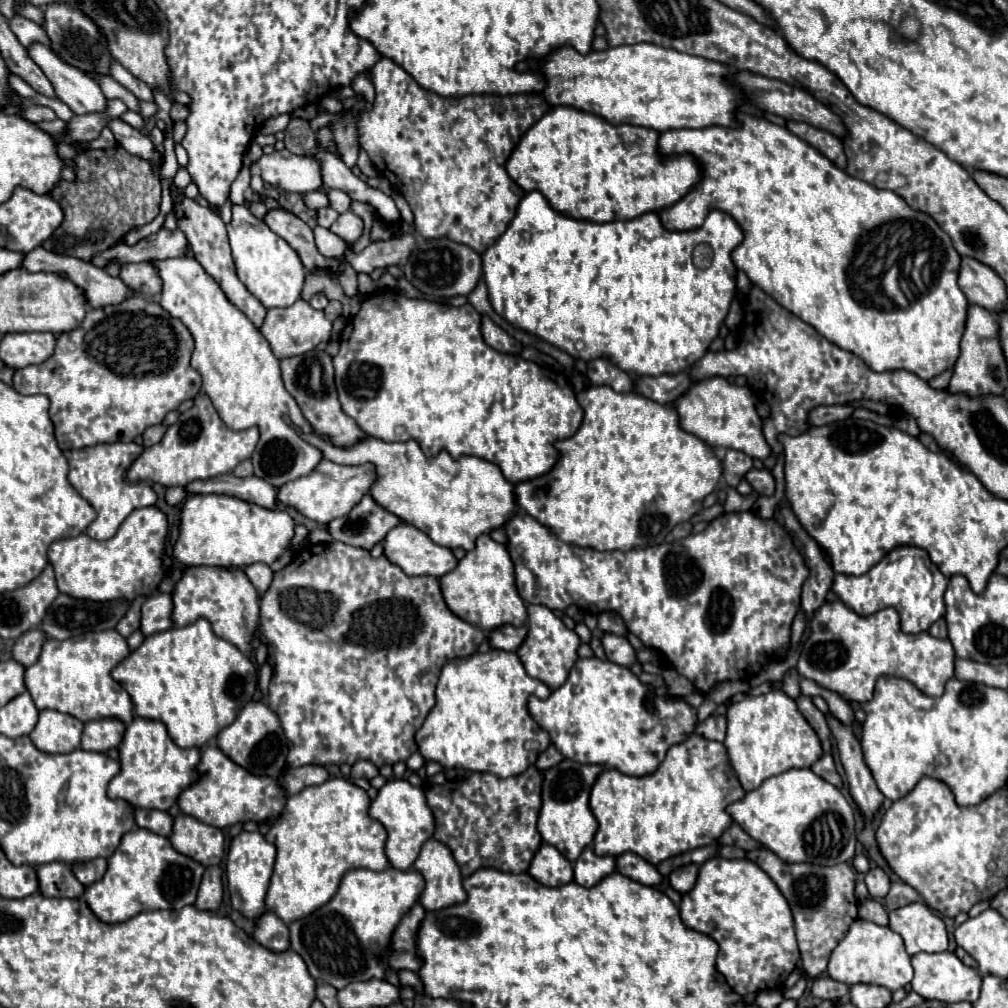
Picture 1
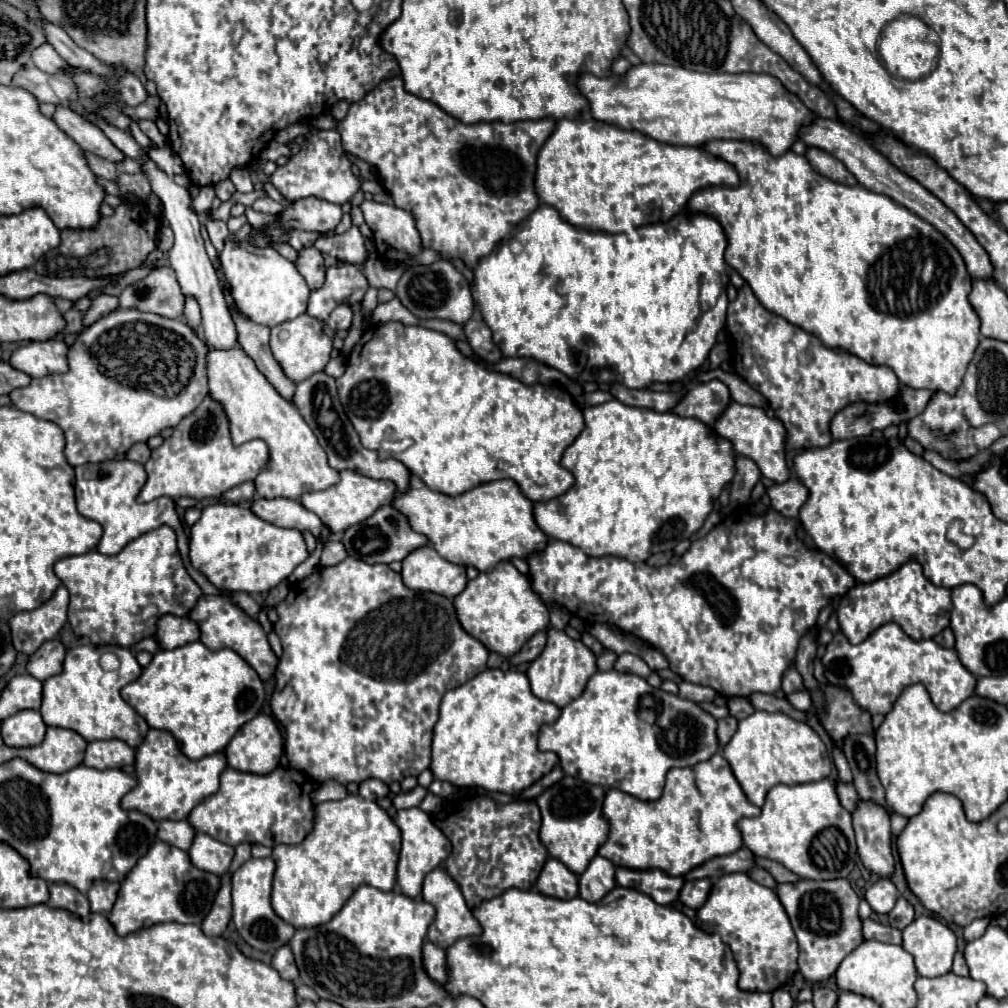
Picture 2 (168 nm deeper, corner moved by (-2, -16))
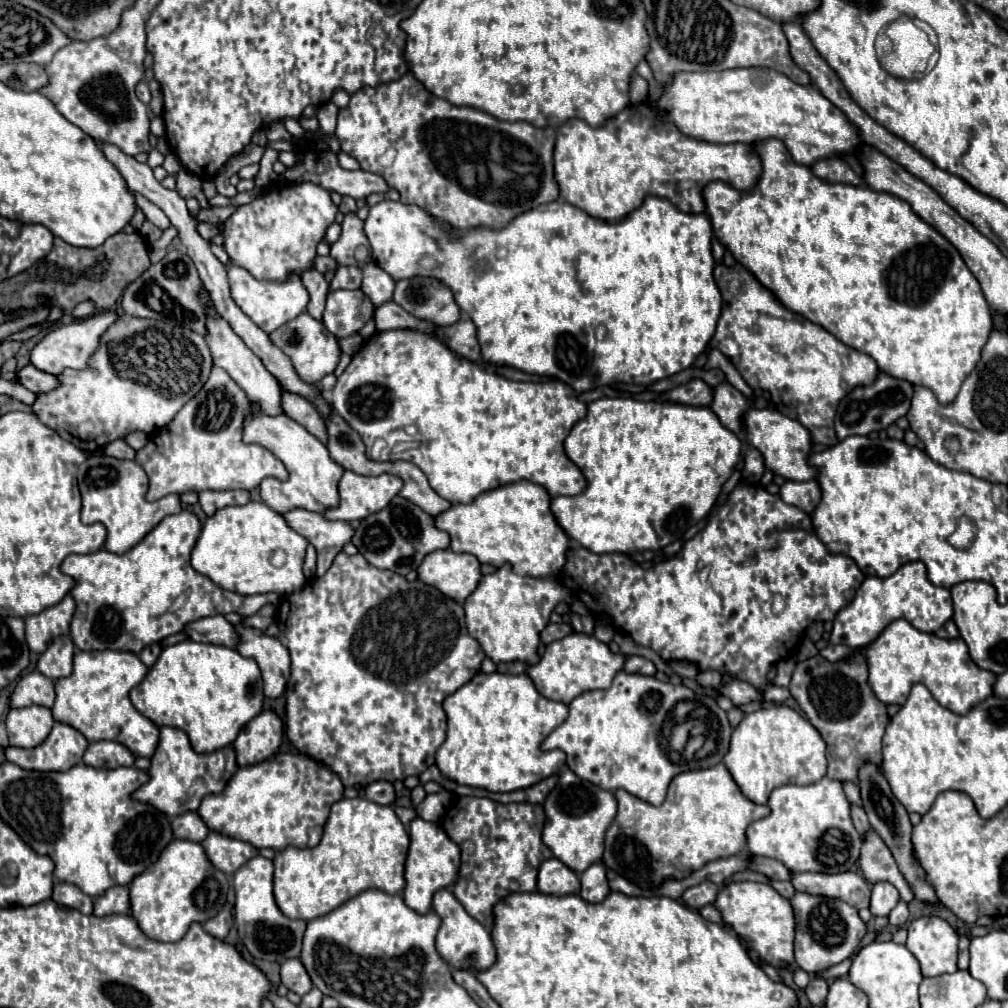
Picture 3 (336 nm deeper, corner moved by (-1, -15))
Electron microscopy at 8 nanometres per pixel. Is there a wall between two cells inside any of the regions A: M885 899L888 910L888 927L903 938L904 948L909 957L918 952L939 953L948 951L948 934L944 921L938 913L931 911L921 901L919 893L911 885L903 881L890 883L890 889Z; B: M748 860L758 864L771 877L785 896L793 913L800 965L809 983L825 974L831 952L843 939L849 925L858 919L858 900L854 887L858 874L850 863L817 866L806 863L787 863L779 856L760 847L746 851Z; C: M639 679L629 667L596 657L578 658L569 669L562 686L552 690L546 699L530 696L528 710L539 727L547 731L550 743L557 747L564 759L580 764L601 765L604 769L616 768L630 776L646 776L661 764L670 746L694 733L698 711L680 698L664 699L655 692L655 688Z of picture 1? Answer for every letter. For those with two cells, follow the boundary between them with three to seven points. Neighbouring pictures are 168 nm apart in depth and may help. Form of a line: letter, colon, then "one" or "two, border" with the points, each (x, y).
A: two, border (920, 900), (912, 901), (888, 911)
B: one
C: one

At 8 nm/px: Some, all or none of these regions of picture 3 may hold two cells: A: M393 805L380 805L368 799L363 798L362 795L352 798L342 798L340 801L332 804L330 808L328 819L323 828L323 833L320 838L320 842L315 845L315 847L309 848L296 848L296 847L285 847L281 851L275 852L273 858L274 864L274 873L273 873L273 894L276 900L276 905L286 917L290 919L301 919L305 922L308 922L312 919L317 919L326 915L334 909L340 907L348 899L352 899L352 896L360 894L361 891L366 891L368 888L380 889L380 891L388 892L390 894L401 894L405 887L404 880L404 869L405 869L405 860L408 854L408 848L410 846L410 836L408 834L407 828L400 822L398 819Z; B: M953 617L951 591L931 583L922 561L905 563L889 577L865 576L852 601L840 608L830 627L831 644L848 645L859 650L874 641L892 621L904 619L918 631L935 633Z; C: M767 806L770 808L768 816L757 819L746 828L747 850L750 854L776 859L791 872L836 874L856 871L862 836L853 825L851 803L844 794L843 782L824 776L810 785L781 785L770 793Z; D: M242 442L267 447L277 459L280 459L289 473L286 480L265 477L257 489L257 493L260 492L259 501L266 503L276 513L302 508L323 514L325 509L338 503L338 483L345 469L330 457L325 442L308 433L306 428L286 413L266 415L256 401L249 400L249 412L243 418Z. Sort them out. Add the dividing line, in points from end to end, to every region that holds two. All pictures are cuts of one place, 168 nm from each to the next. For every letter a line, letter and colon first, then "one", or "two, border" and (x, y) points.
A: one
B: one
C: one
D: one

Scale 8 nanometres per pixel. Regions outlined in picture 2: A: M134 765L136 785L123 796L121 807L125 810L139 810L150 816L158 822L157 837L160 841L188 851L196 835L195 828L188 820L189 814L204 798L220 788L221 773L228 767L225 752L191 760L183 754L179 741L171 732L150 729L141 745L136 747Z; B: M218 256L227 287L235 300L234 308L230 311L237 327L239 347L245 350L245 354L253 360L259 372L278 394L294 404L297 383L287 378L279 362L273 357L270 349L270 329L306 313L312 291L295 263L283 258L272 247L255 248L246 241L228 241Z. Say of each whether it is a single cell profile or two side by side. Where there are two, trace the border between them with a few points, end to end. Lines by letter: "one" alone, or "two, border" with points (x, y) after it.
A: two, border (187, 819), (163, 819), (158, 823)
B: two, border (234, 306), (250, 319), (265, 325), (269, 329)

